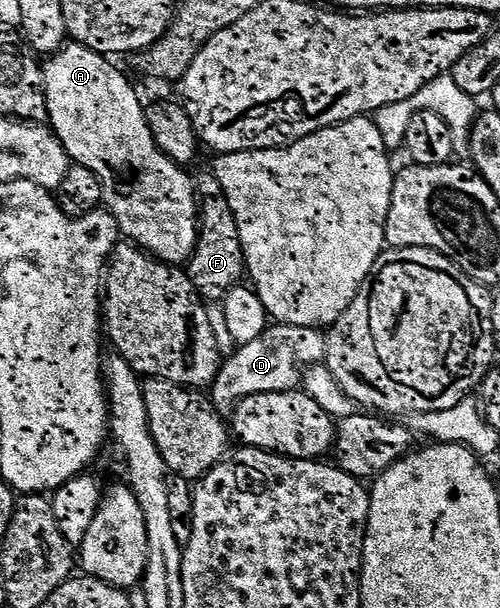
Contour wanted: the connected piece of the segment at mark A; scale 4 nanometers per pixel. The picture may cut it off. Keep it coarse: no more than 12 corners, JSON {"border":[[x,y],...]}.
{"border":[[109,56],[45,62],[49,128],[127,242],[182,263],[196,185]]}

